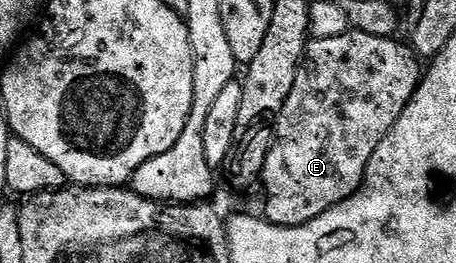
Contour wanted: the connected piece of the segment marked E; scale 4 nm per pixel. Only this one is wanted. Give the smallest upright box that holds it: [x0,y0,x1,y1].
[262,29,422,227]

